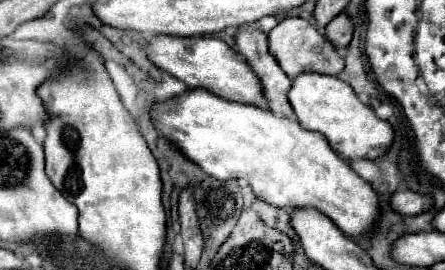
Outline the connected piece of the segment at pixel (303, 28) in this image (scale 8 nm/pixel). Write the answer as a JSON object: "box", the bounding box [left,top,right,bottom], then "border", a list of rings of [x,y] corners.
{"box":[269,18,345,80],"border":[[[285,18],[283,22],[279,22],[269,32],[269,50],[291,80],[303,72],[339,76],[345,68],[345,60],[339,56],[337,48],[323,34],[319,34],[313,24],[309,24],[303,18]]]}

